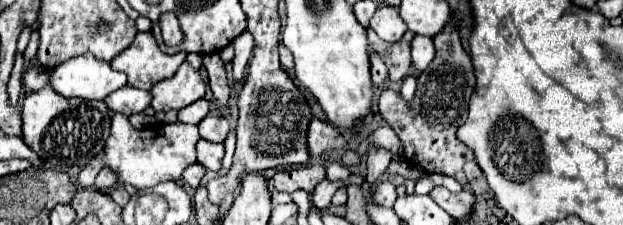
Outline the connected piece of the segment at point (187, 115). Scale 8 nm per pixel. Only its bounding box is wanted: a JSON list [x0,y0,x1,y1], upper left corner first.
[178,99,210,125]

